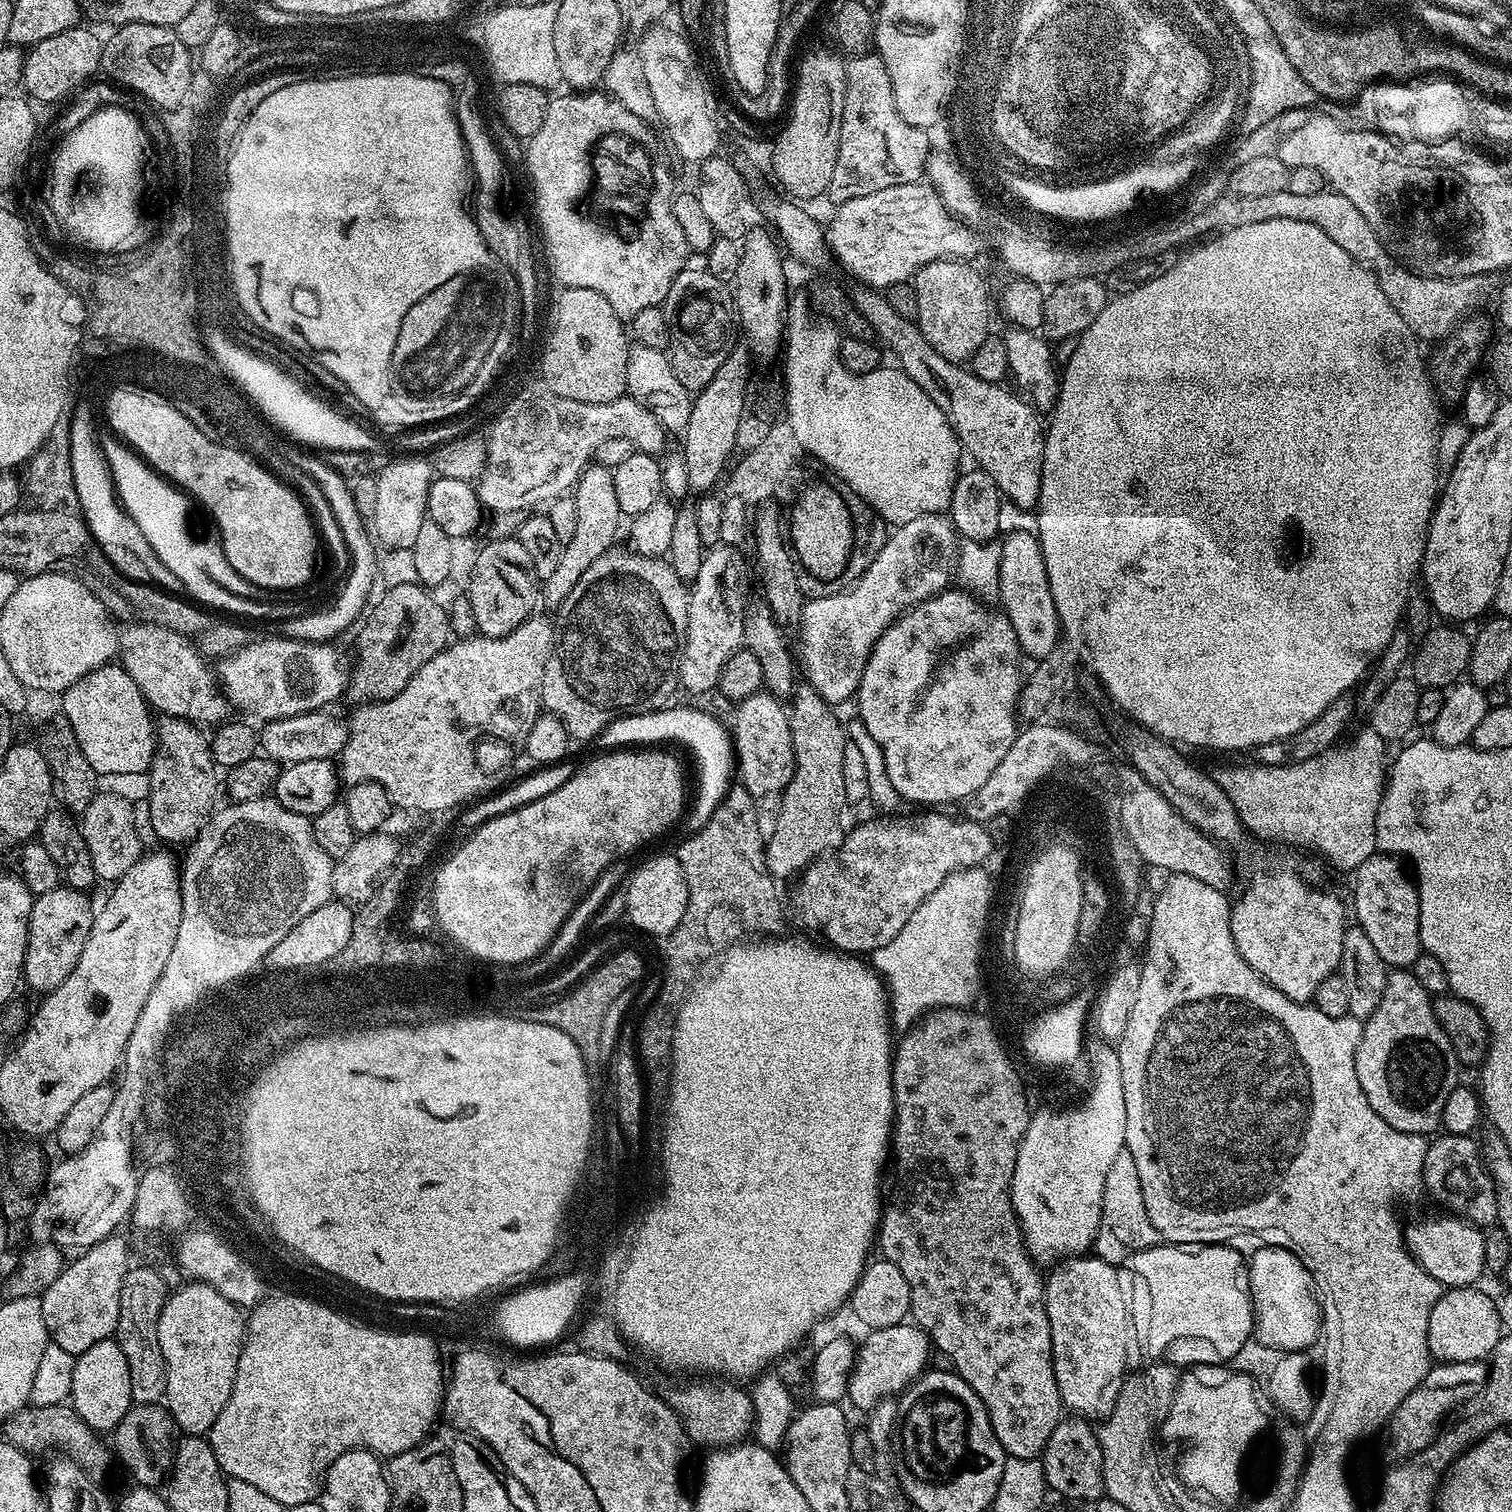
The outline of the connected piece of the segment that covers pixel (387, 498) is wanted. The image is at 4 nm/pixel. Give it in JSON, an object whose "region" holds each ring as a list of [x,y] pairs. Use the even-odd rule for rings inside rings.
{"region":[[[412,454],[406,460],[396,460],[375,477],[376,505],[370,517],[374,536],[385,549],[410,548],[417,541],[418,530],[426,524],[428,514],[428,491],[434,479],[432,465],[427,459]]]}

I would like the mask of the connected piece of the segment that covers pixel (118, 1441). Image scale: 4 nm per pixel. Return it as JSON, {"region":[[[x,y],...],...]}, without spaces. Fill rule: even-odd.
{"region":[[[163,1403],[136,1404],[129,1408],[122,1422],[118,1422],[118,1426],[110,1433],[110,1444],[114,1449],[115,1459],[124,1463],[125,1470],[142,1488],[159,1489],[167,1481],[172,1470],[172,1458],[176,1455],[177,1443],[177,1426]]]}

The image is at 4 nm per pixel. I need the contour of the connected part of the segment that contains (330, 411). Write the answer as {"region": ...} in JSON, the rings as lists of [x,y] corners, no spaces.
{"region":[[[243,343],[220,346],[218,358],[230,370],[232,376],[240,378],[258,398],[264,400],[266,408],[298,436],[298,443],[314,450],[340,450],[342,452],[370,452],[376,446],[375,438],[364,428],[352,422],[347,415],[338,411],[327,401],[309,394],[300,383],[296,383],[279,367],[262,355],[250,352]]]}

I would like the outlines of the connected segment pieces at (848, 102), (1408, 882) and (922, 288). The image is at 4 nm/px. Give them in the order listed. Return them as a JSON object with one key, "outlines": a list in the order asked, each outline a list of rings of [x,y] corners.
{"outlines":[[[[872,50],[853,55],[851,59],[846,64],[848,85],[844,95],[838,162],[834,162],[834,178],[830,178],[826,193],[827,199],[832,199],[836,206],[845,204],[850,198],[862,198],[862,194],[874,194],[874,190],[886,190],[886,186],[917,183],[925,175],[924,166],[929,152],[925,129],[910,126],[910,122],[898,114],[898,106],[894,106],[894,90],[886,62],[882,62],[880,55]]],[[[1375,854],[1370,858],[1367,858],[1366,861],[1362,862],[1360,866],[1354,871],[1354,877],[1356,877],[1356,885],[1352,888],[1352,904],[1350,900],[1350,908],[1356,911],[1356,920],[1355,923],[1362,930],[1366,930],[1366,938],[1370,938],[1370,943],[1373,944],[1374,950],[1378,950],[1378,958],[1382,958],[1382,962],[1387,964],[1389,969],[1392,970],[1408,970],[1411,969],[1412,963],[1422,955],[1422,949],[1420,947],[1420,896],[1416,892],[1416,885],[1414,883],[1413,877],[1408,876],[1404,873],[1404,868],[1399,864],[1401,861],[1397,859],[1395,855],[1392,854]]],[[[934,260],[917,270],[914,287],[918,294],[918,314],[915,322],[920,325],[926,341],[942,354],[943,358],[957,362],[971,361],[974,350],[986,342],[990,334],[988,328],[988,288],[976,268],[971,268],[968,260]]]]}

